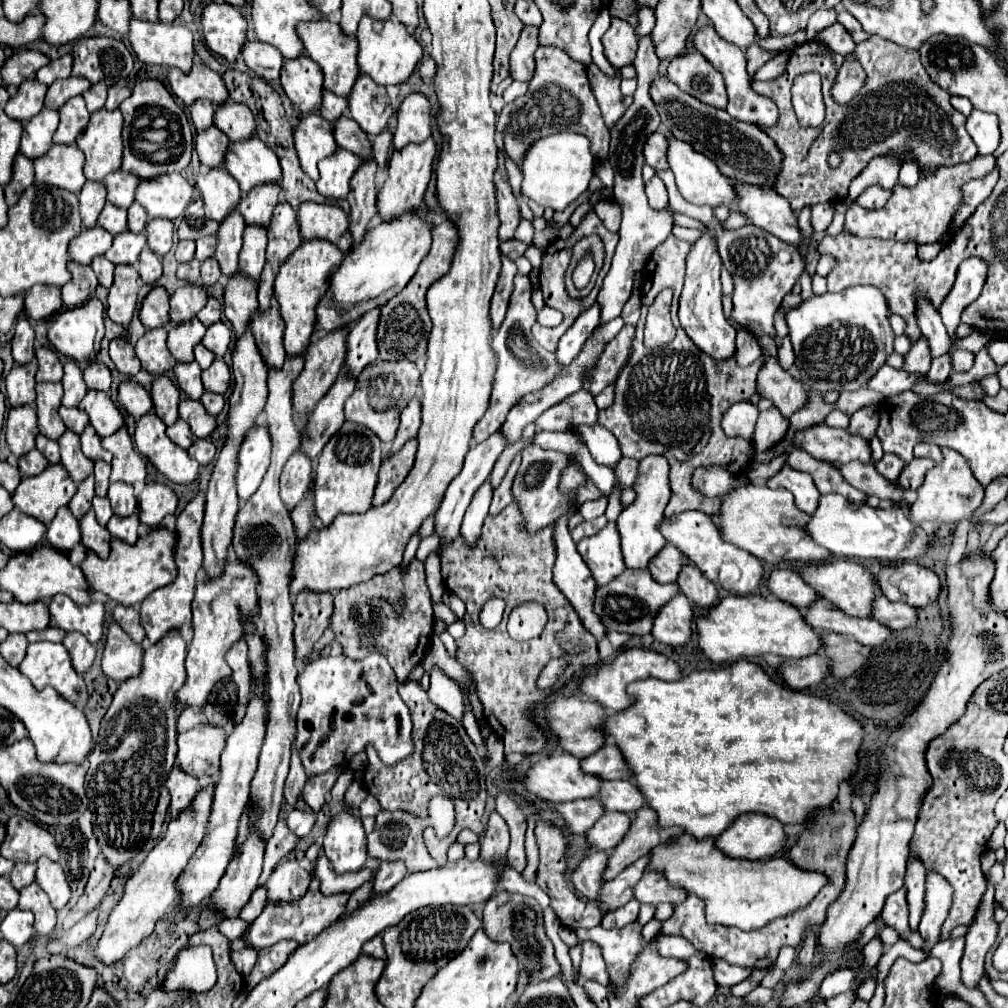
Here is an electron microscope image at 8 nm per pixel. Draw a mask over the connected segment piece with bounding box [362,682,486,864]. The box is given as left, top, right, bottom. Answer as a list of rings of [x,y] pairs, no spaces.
[[[406,682],[400,686],[402,700],[408,704],[412,714],[412,738],[414,738],[414,752],[406,756],[406,760],[400,760],[394,766],[382,764],[378,760],[376,750],[372,744],[366,746],[368,752],[368,770],[364,770],[364,786],[366,790],[378,798],[380,806],[384,810],[408,810],[416,816],[426,818],[428,816],[428,802],[432,796],[446,796],[454,802],[456,810],[456,824],[452,832],[446,838],[438,838],[434,828],[424,830],[424,842],[430,852],[430,856],[438,862],[446,862],[448,846],[456,840],[458,832],[462,828],[470,828],[476,834],[484,832],[482,816],[486,808],[486,768],[484,758],[478,754],[474,742],[466,734],[460,720],[454,720],[446,712],[442,712],[438,706],[430,702],[426,696],[426,690],[420,686],[420,682]]]

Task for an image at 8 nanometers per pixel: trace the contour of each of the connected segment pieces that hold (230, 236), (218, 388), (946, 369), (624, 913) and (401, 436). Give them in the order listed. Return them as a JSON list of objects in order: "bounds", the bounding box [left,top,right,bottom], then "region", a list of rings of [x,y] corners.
[{"bounds":[216,210,246,276],"region":[[[234,210],[218,228],[218,248],[216,248],[216,260],[220,262],[222,274],[234,276],[238,272],[238,254],[242,250],[242,232],[246,224],[242,216]]]},{"bounds":[202,358,230,394],"region":[[[216,358],[210,368],[202,370],[202,384],[210,392],[224,394],[230,386],[230,368],[222,358]]]},{"bounds":[928,354,952,380],"region":[[[944,354],[944,356],[932,360],[932,368],[928,370],[928,378],[930,380],[946,380],[950,376],[950,370],[952,370],[950,356]]]},{"bounds":[602,900,640,928],"region":[[[630,900],[626,906],[616,908],[614,912],[606,912],[606,914],[604,914],[604,920],[602,920],[602,926],[604,926],[604,928],[626,926],[626,924],[630,924],[630,922],[636,920],[636,916],[638,916],[638,908],[640,908],[638,900]]]},{"bounds":[390,398,420,452],"region":[[[418,398],[410,400],[410,404],[408,404],[406,408],[408,408],[408,410],[402,410],[400,428],[398,428],[398,434],[396,434],[394,442],[392,442],[390,452],[400,450],[406,440],[416,438],[416,434],[418,434],[418,428],[420,428],[420,400],[418,400]]]}]

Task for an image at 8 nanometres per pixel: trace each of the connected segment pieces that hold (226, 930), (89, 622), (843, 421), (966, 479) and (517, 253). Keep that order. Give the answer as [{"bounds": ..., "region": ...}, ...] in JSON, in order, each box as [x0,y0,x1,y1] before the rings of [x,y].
[{"bounds":[218,918,250,940],"region":[[[234,918],[234,920],[222,920],[220,924],[218,924],[218,930],[224,934],[224,936],[228,936],[230,940],[236,940],[236,938],[240,938],[246,930],[250,928],[250,922],[246,922],[246,920],[242,920],[242,918]]]},{"bounds":[48,596,106,644],"region":[[[54,596],[48,604],[50,608],[50,626],[62,628],[66,632],[80,632],[92,644],[96,644],[104,634],[106,610],[100,602],[90,602],[86,606],[74,604],[68,596]]]},{"bounds":[826,410,850,428],"region":[[[834,410],[834,412],[830,412],[830,414],[826,416],[826,424],[828,424],[828,426],[832,426],[832,428],[848,428],[850,418],[848,418],[846,414],[842,414],[842,412]]]},{"bounds":[910,448,984,528],"region":[[[942,448],[944,460],[936,464],[924,478],[924,484],[918,488],[918,500],[910,506],[910,520],[914,524],[922,524],[924,520],[938,522],[938,526],[954,528],[958,520],[970,518],[972,510],[982,504],[984,488],[974,480],[970,472],[970,464],[966,464],[966,458],[960,452],[954,452],[952,448]]]},{"bounds":[500,240,528,260],"region":[[[508,240],[508,242],[500,244],[500,252],[502,252],[506,258],[510,258],[510,260],[520,258],[526,248],[528,248],[528,246],[526,246],[524,242],[518,242],[518,240]]]}]

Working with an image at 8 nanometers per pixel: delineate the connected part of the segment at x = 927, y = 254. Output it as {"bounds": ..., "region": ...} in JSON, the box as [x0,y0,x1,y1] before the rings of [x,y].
{"bounds":[918,238,946,260],"region":[[[946,238],[942,242],[936,242],[936,244],[924,244],[924,246],[918,246],[918,258],[920,260],[932,260],[946,244]]]}

